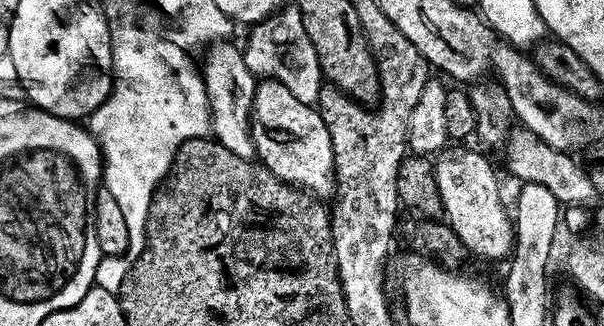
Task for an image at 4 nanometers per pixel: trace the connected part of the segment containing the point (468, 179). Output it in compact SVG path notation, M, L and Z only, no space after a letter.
M446 148L440 151L436 159L433 171L439 184L439 194L443 196L444 221L459 236L470 255L505 260L514 249L514 219L508 209L505 211L501 186L497 183L492 164L484 158L486 155L480 149L477 150Z

